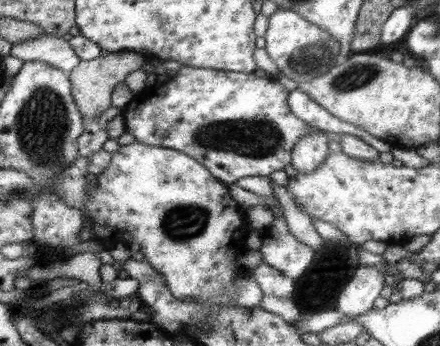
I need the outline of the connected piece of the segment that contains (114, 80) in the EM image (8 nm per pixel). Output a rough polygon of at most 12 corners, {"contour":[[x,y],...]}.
{"contour":[[122,51],[69,72],[82,119],[110,108],[116,84],[149,59]]}

